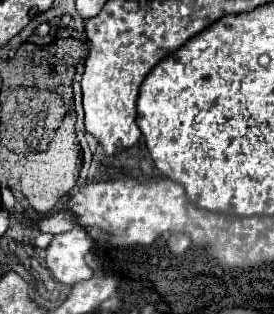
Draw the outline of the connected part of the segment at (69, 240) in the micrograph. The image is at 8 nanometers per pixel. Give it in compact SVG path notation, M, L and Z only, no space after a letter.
M74 228L66 234L58 234L46 248L46 266L56 280L64 284L76 284L88 280L94 272L86 264L86 252L90 252L94 240L84 228Z

